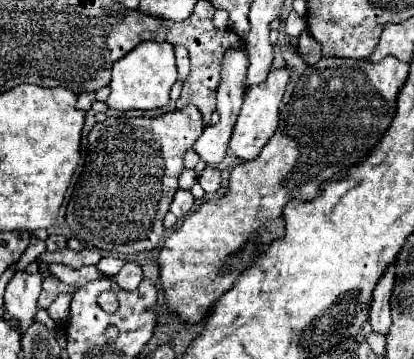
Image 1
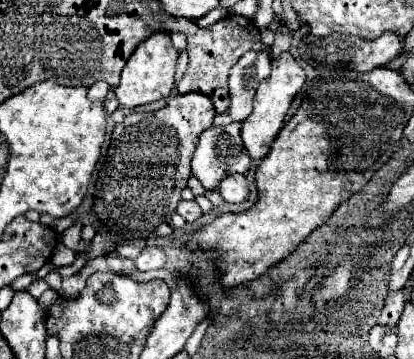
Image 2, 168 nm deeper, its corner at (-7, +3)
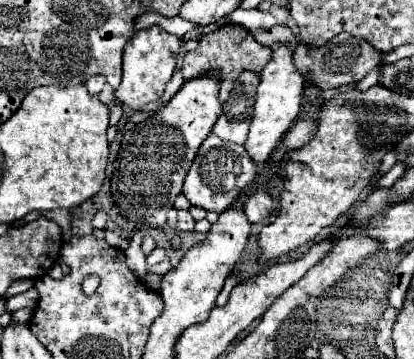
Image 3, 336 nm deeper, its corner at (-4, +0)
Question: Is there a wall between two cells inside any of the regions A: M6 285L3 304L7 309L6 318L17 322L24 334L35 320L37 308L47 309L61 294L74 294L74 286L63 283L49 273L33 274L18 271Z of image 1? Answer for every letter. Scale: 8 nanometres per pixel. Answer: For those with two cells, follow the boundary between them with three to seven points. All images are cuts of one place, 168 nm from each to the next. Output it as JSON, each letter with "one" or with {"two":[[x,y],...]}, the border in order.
{"A":{"two":[[42,274],[40,291],[37,307]]}}

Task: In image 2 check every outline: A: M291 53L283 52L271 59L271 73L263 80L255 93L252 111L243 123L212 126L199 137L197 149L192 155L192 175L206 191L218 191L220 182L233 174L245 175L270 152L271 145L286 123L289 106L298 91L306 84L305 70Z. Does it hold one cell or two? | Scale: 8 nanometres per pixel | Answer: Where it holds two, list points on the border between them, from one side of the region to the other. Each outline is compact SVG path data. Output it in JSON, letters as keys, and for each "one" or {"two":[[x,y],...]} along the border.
{"A":{"two":[[242,123],[239,135],[253,162]]}}

